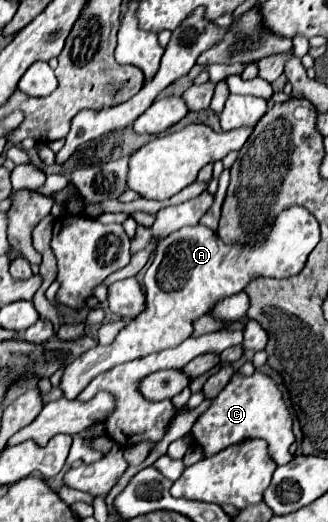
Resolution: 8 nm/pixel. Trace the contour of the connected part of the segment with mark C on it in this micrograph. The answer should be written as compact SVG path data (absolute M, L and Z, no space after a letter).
M236 372L226 384L226 388L220 392L220 396L212 400L210 408L196 420L190 436L194 444L202 450L204 458L218 454L220 450L232 444L262 438L266 440L268 454L277 466L284 466L292 460L290 453L290 446L294 442L292 416L288 412L282 392L278 390L278 384L264 372L254 372L252 376L242 376L240 372Z

